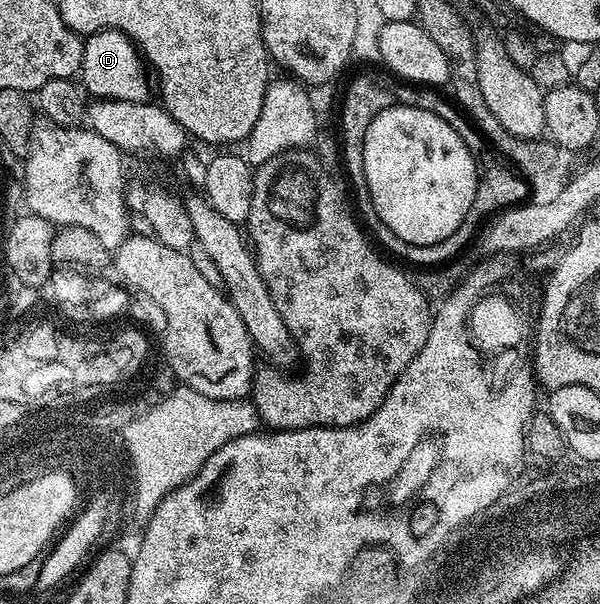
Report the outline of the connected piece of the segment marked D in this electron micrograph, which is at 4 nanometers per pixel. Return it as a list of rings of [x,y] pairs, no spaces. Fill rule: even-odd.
[[[97,30],[84,39],[79,82],[84,93],[97,100],[144,102],[150,97],[151,78],[141,51],[118,30]]]

